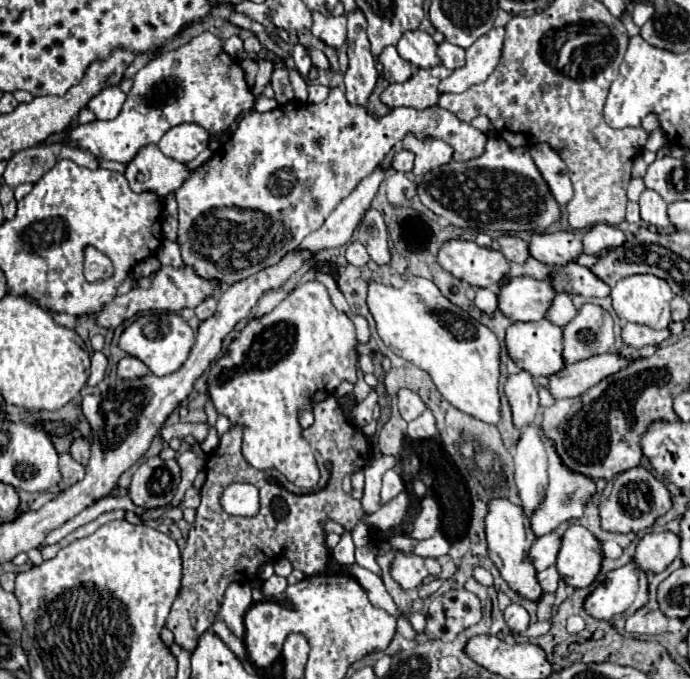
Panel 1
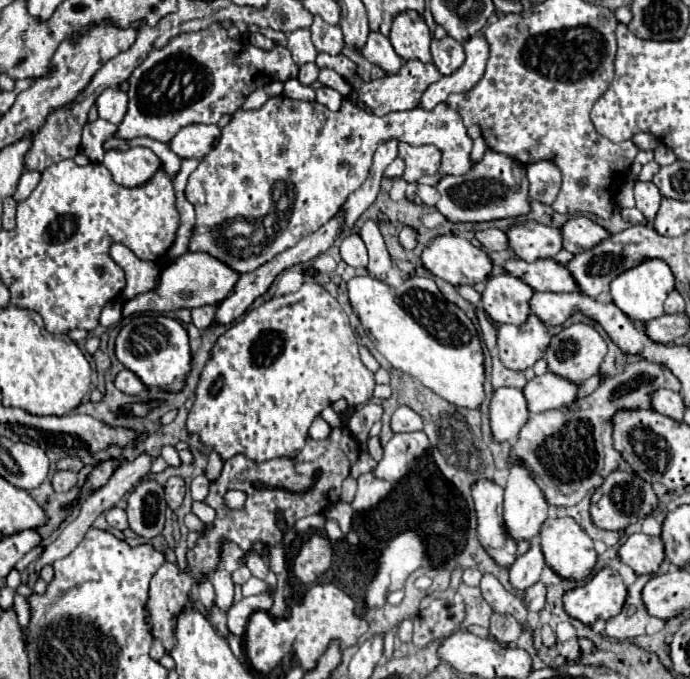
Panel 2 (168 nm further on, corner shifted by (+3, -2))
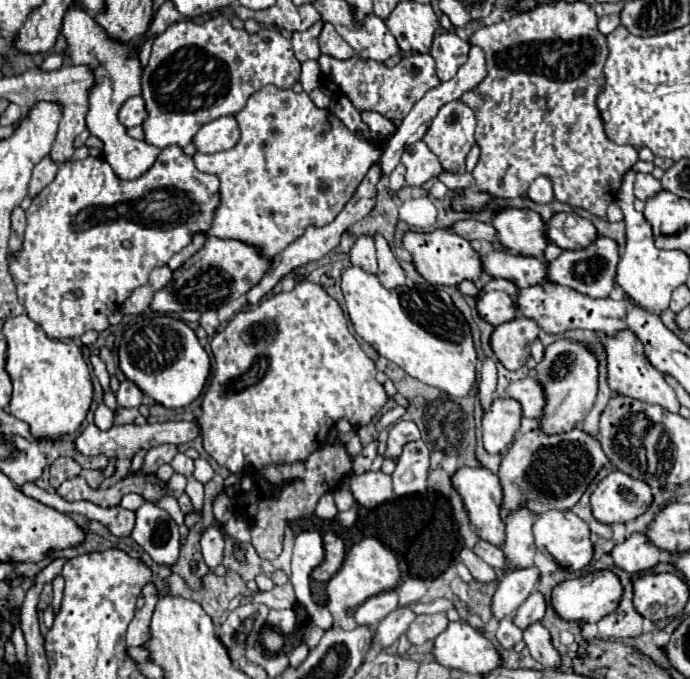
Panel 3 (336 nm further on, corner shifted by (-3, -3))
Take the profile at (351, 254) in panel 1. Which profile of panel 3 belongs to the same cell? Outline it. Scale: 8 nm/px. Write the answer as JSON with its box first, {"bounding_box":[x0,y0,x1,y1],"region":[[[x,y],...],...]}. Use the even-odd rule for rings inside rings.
{"bounding_box":[349,235,377,273],"region":[[[361,235],[349,251],[349,259],[355,267],[361,267],[367,273],[377,273],[377,255],[371,235]]]}

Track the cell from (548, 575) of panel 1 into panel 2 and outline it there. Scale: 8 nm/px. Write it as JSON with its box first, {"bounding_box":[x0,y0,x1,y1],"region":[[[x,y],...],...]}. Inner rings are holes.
{"bounding_box":[523,582,547,612],"region":[[[541,582],[533,584],[531,588],[527,588],[527,590],[525,590],[525,598],[523,598],[527,610],[539,612],[539,610],[545,606],[545,594],[547,594],[547,588],[545,588],[545,584],[541,584]]]}

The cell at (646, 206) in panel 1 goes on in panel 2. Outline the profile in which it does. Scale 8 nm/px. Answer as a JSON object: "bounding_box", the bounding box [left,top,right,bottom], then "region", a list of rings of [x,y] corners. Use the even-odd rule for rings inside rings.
{"bounding_box":[635,180,661,220],"region":[[[637,180],[635,182],[635,200],[637,200],[637,208],[645,214],[645,218],[653,220],[659,210],[659,200],[661,200],[657,186],[653,186],[653,182]]]}

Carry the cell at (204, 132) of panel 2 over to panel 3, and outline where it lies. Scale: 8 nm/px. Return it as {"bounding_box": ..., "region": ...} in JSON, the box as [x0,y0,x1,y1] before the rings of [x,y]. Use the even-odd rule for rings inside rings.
{"bounding_box":[193,115,239,153],"region":[[[233,115],[215,119],[207,125],[203,125],[197,135],[193,137],[193,145],[199,153],[217,153],[235,147],[239,141],[239,127],[235,123]]]}

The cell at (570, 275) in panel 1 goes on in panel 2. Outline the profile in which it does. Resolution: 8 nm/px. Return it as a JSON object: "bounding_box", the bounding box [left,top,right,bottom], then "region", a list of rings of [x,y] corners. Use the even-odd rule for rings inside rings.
{"bounding_box":[505,258,577,292],"region":[[[541,258],[537,262],[523,260],[507,260],[505,272],[523,280],[535,292],[573,292],[577,284],[569,270],[563,264],[557,264],[551,258]]]}

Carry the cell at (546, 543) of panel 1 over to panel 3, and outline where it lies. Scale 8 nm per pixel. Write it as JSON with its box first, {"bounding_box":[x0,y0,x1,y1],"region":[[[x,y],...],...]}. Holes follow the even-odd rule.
{"bounding_box":[493,567,539,619],"region":[[[525,567],[525,569],[511,569],[497,585],[495,599],[493,599],[493,615],[495,619],[511,617],[521,603],[531,595],[531,591],[539,583],[539,569]]]}

